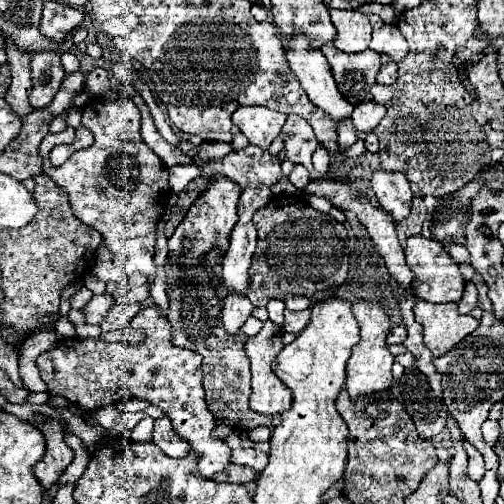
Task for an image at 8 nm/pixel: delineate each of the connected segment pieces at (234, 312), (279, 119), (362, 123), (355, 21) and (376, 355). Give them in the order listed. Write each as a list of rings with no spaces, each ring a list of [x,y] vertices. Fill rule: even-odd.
[[[232,292],[224,298],[224,310],[222,310],[222,322],[228,334],[236,334],[240,326],[246,322],[246,318],[252,314],[254,306],[248,300],[248,296],[234,296]]]
[[[242,106],[232,114],[232,122],[248,138],[248,142],[262,150],[268,150],[270,142],[278,138],[286,118],[286,114],[262,106]]]
[[[364,100],[364,102],[360,102],[360,104],[354,108],[354,112],[352,112],[350,118],[352,118],[356,130],[360,130],[360,132],[370,132],[370,130],[374,130],[374,126],[376,126],[384,116],[386,116],[386,108],[384,108],[384,106],[376,104],[374,100]]]
[[[330,10],[332,24],[336,26],[334,46],[342,52],[362,52],[370,44],[372,26],[368,16],[356,10]]]
[[[358,302],[352,306],[352,312],[360,324],[360,342],[352,348],[352,356],[348,360],[346,368],[346,384],[344,388],[348,390],[350,398],[358,398],[360,394],[372,394],[390,388],[392,384],[392,364],[394,356],[388,350],[386,336],[390,332],[390,320],[386,316],[386,310],[380,304],[370,304],[370,302]]]

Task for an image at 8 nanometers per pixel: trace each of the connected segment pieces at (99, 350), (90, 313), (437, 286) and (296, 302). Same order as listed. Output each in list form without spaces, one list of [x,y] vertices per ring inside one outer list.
[[[146,304],[128,324],[130,330],[144,332],[144,340],[138,344],[126,342],[106,342],[102,338],[70,338],[58,340],[52,350],[38,356],[38,370],[54,396],[64,396],[84,410],[96,410],[108,404],[130,398],[146,400],[158,406],[172,422],[174,432],[190,442],[190,446],[200,452],[198,470],[204,478],[222,472],[230,466],[230,448],[224,440],[212,438],[214,416],[210,414],[204,388],[202,388],[202,356],[172,344],[172,328],[158,306]]]
[[[100,294],[100,296],[92,296],[92,300],[86,304],[86,308],[82,310],[86,316],[88,324],[100,324],[100,320],[104,318],[104,314],[108,312],[108,308],[112,306],[114,298],[110,294]]]
[[[420,234],[408,238],[406,264],[416,274],[416,280],[414,280],[414,296],[416,298],[422,298],[432,304],[434,302],[460,302],[464,288],[466,288],[466,280],[462,278],[458,264],[450,258],[450,254],[444,250],[442,244],[438,244],[436,240],[424,238]]]
[[[288,296],[288,298],[284,300],[284,304],[286,304],[286,308],[288,308],[288,310],[294,310],[294,312],[298,312],[298,310],[310,308],[312,300],[310,300],[310,298],[298,298],[298,296]]]

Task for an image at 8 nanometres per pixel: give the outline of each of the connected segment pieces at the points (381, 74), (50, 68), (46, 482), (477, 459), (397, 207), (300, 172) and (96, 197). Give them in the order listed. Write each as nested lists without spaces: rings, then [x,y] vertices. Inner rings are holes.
[[[382,56],[382,66],[378,70],[378,76],[376,76],[376,82],[378,84],[384,84],[384,86],[390,86],[396,82],[396,72],[398,72],[398,66],[394,60],[390,60],[390,56]]]
[[[34,52],[30,62],[30,74],[32,74],[32,90],[30,90],[30,106],[44,108],[52,102],[54,94],[58,92],[64,70],[60,64],[60,52]]]
[[[48,418],[46,424],[36,424],[36,428],[40,428],[46,438],[46,454],[34,466],[34,476],[40,482],[40,486],[44,490],[48,490],[50,486],[54,486],[58,482],[58,478],[62,476],[66,466],[74,460],[74,452],[66,446],[64,428],[58,422]]]
[[[468,442],[464,444],[466,448],[466,454],[468,454],[468,476],[474,480],[474,482],[480,482],[482,476],[484,476],[484,460],[482,460],[482,454],[470,446]]]
[[[374,172],[372,190],[380,208],[386,210],[394,218],[394,222],[402,222],[410,214],[412,192],[402,172]]]
[[[294,166],[294,170],[290,172],[290,176],[288,176],[288,180],[298,188],[298,190],[304,190],[306,188],[306,182],[310,182],[308,180],[308,170],[304,168],[304,166]]]
[[[120,98],[110,104],[102,100],[90,102],[84,106],[82,124],[94,134],[94,144],[74,152],[62,166],[50,164],[50,152],[54,146],[72,144],[76,130],[68,126],[64,132],[46,134],[40,144],[44,174],[68,192],[72,212],[102,234],[118,268],[126,272],[144,272],[154,280],[156,224],[170,196],[168,168],[140,138],[140,110],[132,98]]]

